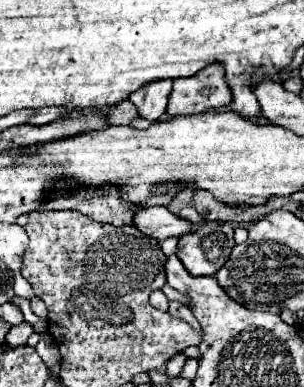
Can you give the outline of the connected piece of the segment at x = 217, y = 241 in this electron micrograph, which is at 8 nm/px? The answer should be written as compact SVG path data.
M210 222L178 240L178 258L194 276L212 276L226 264L234 244L234 228L228 222Z

